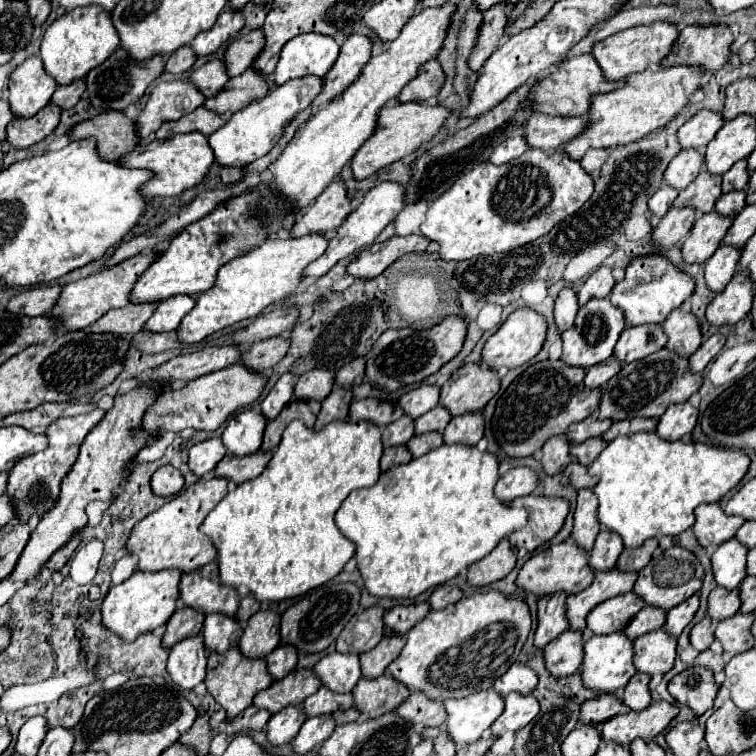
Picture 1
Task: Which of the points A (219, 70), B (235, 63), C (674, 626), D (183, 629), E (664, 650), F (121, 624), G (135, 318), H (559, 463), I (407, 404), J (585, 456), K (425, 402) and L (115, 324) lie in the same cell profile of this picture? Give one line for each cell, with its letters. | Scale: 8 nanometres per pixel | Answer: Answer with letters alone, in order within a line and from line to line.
A
B
C
D
E
F
G L
H
I K
J

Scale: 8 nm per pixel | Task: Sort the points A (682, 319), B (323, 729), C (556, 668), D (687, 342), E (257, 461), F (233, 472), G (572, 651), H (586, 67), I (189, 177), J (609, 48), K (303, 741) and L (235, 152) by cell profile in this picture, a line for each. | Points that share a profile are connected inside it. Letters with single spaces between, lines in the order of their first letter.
A D
B K
C G
E F
H
I
J
L

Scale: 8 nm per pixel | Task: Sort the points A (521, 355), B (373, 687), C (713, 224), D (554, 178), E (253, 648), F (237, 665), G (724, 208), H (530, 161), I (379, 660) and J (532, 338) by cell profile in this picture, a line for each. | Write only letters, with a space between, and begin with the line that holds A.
A J
B
C
D H
E
F
G
I

